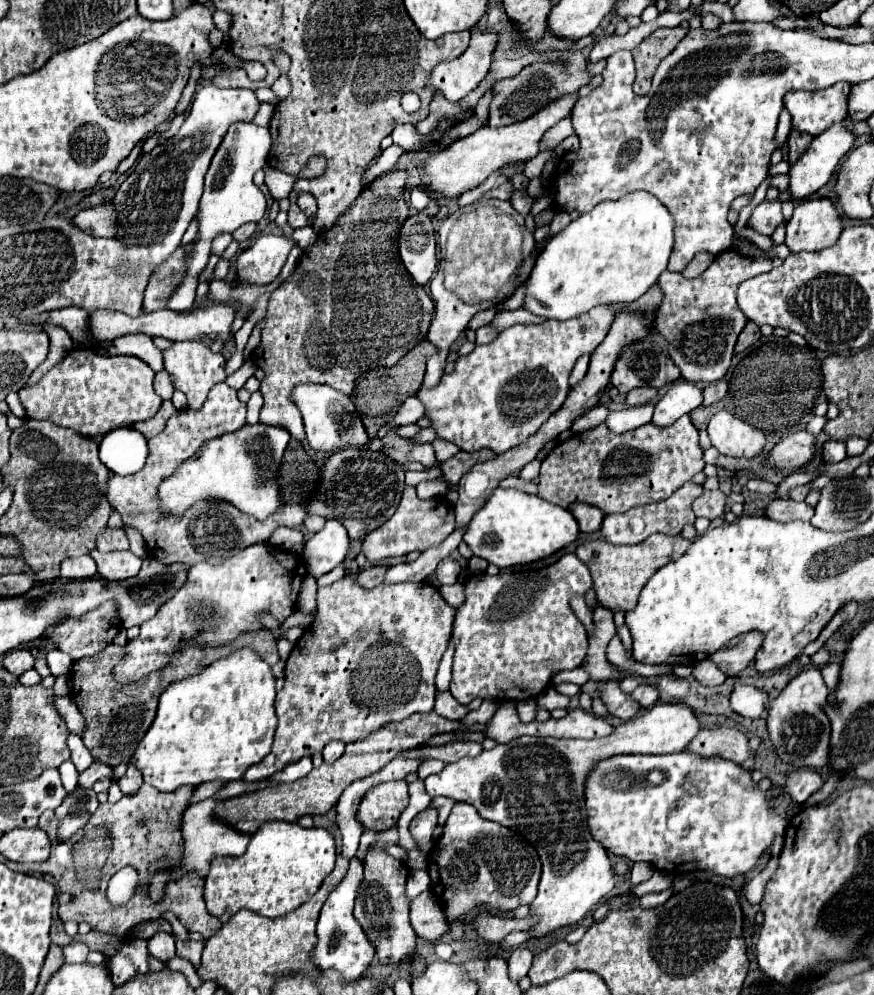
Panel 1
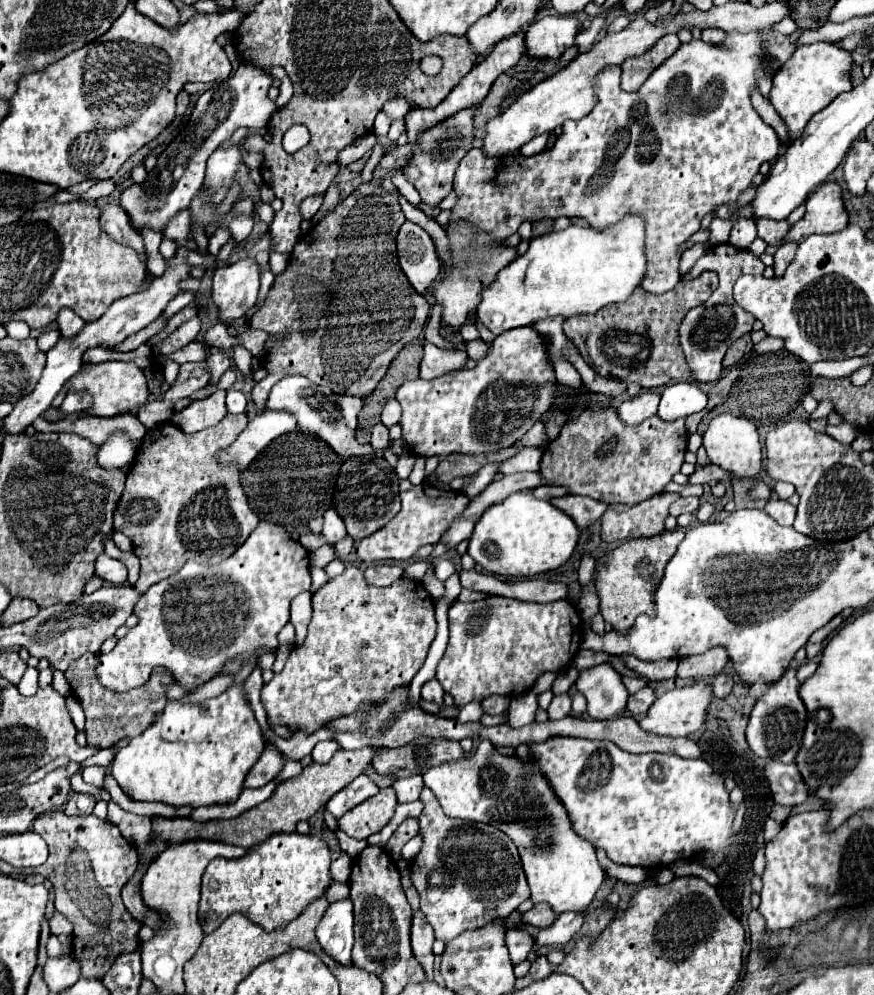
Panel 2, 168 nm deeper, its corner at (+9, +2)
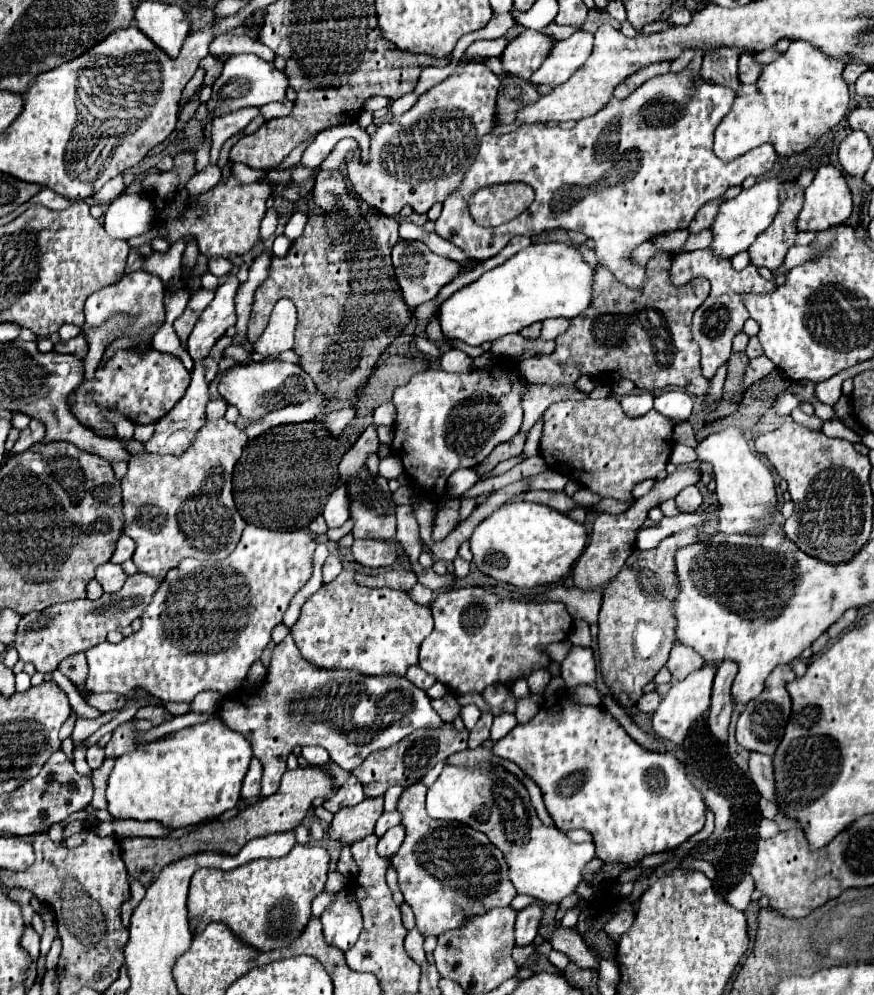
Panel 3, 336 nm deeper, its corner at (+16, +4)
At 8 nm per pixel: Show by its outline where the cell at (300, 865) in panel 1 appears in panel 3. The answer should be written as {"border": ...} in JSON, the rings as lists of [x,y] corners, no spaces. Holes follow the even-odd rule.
{"border":[[[296,843],[288,855],[278,859],[256,859],[248,865],[236,867],[232,871],[220,871],[220,869],[198,869],[190,883],[188,893],[188,919],[190,919],[190,931],[194,935],[202,933],[204,927],[212,921],[224,921],[230,925],[230,929],[246,939],[248,945],[270,951],[284,947],[284,943],[294,941],[302,929],[306,927],[310,919],[310,903],[312,899],[324,891],[326,873],[328,873],[328,861],[330,855],[324,847],[312,847],[312,845],[300,845]]]}

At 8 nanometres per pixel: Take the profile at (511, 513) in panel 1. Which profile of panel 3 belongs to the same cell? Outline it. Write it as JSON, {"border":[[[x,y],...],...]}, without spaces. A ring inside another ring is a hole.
{"border":[[[510,501],[486,517],[470,537],[470,551],[476,567],[496,581],[532,589],[542,583],[562,579],[586,545],[586,527],[574,523],[546,505],[530,501]]]}

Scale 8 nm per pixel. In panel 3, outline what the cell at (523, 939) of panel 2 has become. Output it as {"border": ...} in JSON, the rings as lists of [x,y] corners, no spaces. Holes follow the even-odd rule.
{"border":[[[532,903],[526,909],[522,909],[516,917],[516,947],[526,947],[534,941],[536,933],[538,933],[538,923],[542,919],[542,903]]]}

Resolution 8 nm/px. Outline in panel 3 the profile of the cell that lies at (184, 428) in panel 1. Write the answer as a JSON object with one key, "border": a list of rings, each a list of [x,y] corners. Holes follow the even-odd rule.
{"border":[[[222,419],[208,421],[200,433],[196,433],[192,445],[180,455],[160,455],[142,451],[130,457],[128,473],[120,481],[124,491],[124,533],[136,541],[132,561],[138,571],[164,579],[166,573],[176,567],[184,557],[192,559],[226,559],[246,527],[232,499],[232,471],[246,445],[246,433],[236,425]]]}

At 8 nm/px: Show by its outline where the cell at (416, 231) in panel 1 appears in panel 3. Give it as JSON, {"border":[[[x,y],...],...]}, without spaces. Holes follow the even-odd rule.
{"border":[[[400,239],[394,245],[392,263],[394,263],[394,269],[396,269],[396,279],[398,279],[398,285],[402,289],[404,301],[410,305],[410,309],[416,309],[418,305],[434,299],[440,293],[440,289],[446,283],[450,283],[456,277],[456,273],[460,271],[460,265],[456,261],[432,253],[420,241],[408,241],[408,239]]]}

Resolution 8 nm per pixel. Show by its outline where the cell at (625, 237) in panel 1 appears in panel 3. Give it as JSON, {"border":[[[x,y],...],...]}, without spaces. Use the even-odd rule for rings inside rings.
{"border":[[[532,243],[446,299],[438,313],[442,331],[448,339],[480,345],[550,317],[572,319],[592,305],[594,273],[596,267],[582,257],[576,245]]]}

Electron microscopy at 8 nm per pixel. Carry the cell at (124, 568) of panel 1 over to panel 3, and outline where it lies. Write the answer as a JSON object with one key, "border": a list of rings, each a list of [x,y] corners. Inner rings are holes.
{"border":[[[104,563],[96,569],[96,579],[104,587],[106,593],[116,593],[124,585],[126,577],[128,575],[122,571],[122,567],[114,563]]]}

